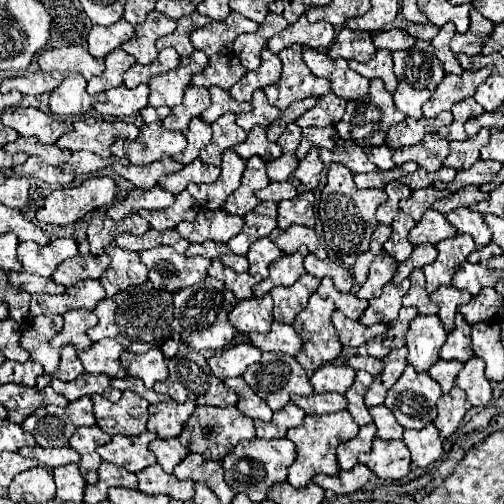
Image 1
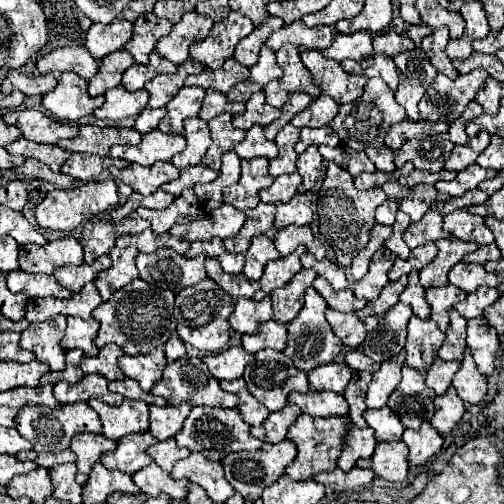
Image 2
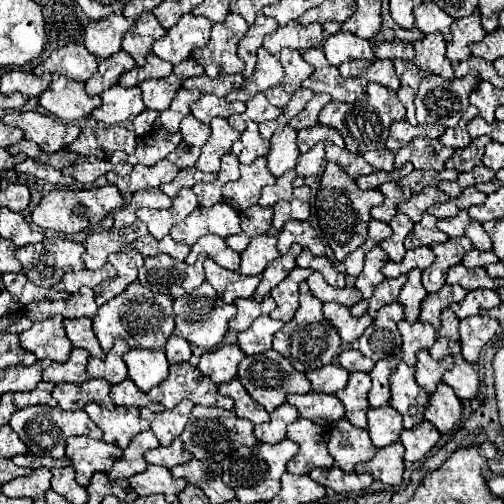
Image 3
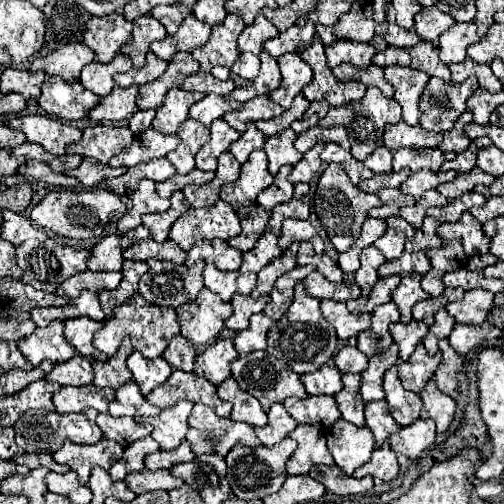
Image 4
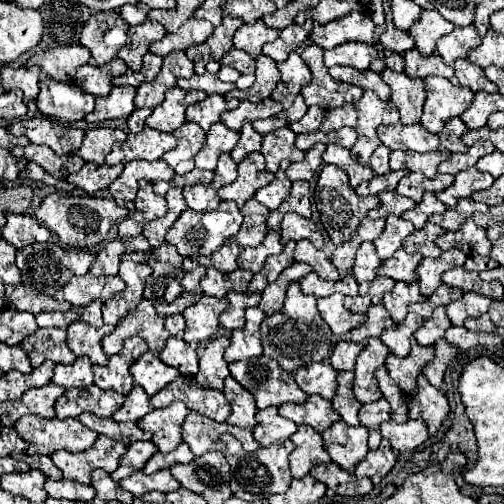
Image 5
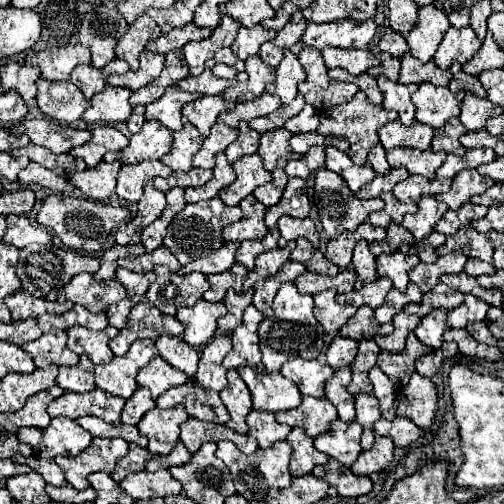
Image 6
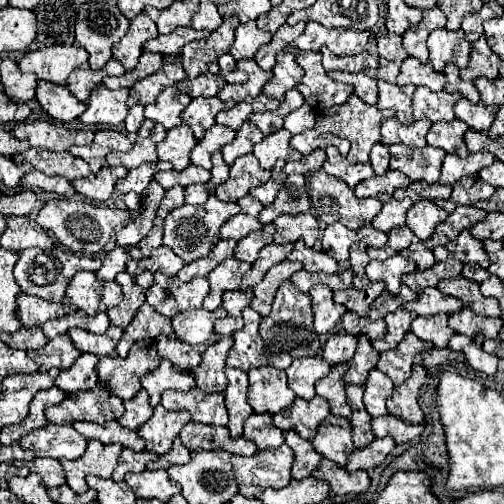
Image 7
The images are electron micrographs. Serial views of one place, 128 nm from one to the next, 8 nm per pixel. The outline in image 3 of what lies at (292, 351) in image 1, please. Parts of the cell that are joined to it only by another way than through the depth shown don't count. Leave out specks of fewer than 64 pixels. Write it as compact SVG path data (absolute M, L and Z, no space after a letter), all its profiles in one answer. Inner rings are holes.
M260 316L258 320L254 320L254 324L246 332L238 334L238 346L246 354L258 354L258 352L270 350L272 338L282 326L284 322L272 320L270 316Z

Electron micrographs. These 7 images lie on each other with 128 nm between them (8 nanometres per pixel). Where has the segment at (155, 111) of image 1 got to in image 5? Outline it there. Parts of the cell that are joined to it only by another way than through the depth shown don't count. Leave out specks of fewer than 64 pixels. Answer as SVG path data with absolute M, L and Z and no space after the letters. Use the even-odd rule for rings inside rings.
M142 108L142 110L134 110L132 116L128 118L128 128L130 132L142 132L142 128L146 128L146 118L152 114L152 110Z

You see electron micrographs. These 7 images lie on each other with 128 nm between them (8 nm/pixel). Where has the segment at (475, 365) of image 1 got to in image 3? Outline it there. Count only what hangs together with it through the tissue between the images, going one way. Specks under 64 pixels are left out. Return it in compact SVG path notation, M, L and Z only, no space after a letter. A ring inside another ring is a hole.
M454 342L450 346L452 356L456 360L454 368L444 372L444 382L458 394L460 400L474 400L478 396L480 390L480 380L476 370L464 360L464 356L460 356L460 342Z

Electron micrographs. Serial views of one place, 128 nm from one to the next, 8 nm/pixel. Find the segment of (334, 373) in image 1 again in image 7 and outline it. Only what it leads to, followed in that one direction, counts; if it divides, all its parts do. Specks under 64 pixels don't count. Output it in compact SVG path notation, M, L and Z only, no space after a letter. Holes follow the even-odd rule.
M306 356L300 360L292 360L292 364L288 366L286 374L288 374L288 386L294 390L294 394L298 398L314 398L316 396L316 382L324 376L328 376L330 372L330 364L322 358L316 356Z

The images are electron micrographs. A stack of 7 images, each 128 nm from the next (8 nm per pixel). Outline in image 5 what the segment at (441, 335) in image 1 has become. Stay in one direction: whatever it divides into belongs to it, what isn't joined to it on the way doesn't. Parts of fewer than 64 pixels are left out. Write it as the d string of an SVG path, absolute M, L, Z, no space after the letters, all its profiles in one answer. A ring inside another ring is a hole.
M408 314L404 322L400 322L398 326L394 326L392 330L382 332L380 338L382 338L384 344L392 350L392 354L404 358L404 356L408 356L408 352L410 352L410 338L412 338L412 334L414 334L422 324L424 324L424 320L422 320L420 316Z

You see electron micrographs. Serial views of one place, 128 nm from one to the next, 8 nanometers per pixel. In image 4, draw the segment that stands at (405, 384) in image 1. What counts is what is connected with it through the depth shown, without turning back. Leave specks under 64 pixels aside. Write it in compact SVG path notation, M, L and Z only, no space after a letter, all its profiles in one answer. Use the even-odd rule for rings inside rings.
M396 366L386 370L384 374L384 392L386 392L390 414L400 426L408 426L420 418L420 412L422 412L420 394L404 390L404 386L400 384Z

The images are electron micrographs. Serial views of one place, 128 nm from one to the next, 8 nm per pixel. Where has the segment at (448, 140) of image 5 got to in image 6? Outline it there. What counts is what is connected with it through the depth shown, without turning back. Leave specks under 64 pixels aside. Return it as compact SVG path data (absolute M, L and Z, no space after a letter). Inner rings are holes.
M458 118L448 120L448 124L444 124L444 128L434 130L434 138L432 138L432 150L444 150L444 152L452 152L452 154L464 154L466 148L458 142L458 138L466 132L464 124Z

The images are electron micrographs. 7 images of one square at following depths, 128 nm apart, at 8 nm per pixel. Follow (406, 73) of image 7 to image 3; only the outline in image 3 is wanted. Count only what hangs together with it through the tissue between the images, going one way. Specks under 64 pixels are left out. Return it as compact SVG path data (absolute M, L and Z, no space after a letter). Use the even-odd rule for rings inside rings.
M440 32L434 34L426 34L422 40L418 40L414 44L416 56L414 56L414 64L420 70L432 72L432 74L440 74L446 80L454 78L452 72L452 64L446 58L446 40Z

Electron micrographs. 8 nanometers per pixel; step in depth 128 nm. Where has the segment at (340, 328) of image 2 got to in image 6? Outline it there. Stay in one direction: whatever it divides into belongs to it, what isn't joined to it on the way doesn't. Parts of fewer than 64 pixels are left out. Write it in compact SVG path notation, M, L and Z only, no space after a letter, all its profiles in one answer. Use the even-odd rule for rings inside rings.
M326 290L314 296L314 314L328 334L338 334L348 318L356 312L354 306L340 306L336 302L336 292Z

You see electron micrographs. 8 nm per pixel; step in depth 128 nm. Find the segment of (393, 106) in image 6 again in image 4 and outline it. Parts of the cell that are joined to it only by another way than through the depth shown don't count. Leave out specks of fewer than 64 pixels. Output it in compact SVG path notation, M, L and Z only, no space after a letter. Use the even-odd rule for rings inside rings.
M388 66L386 80L394 86L394 100L402 106L402 120L410 126L418 124L418 98L428 82L424 72L416 72L414 68L404 66Z

